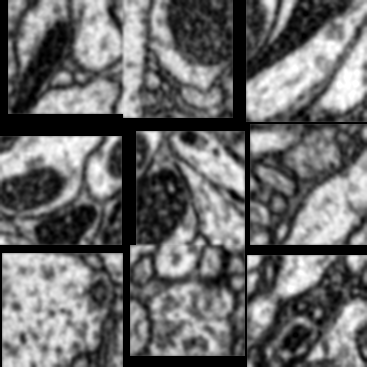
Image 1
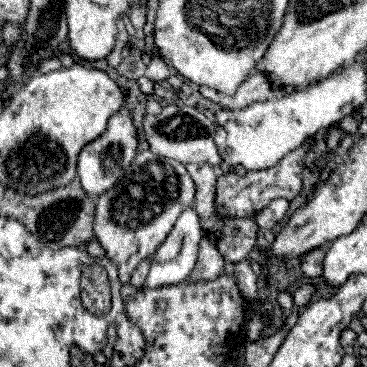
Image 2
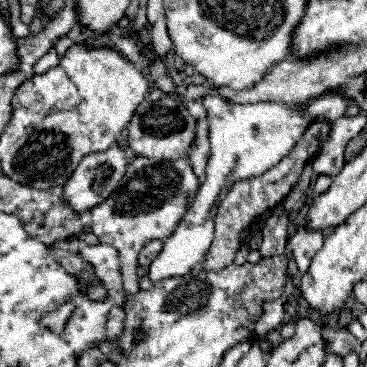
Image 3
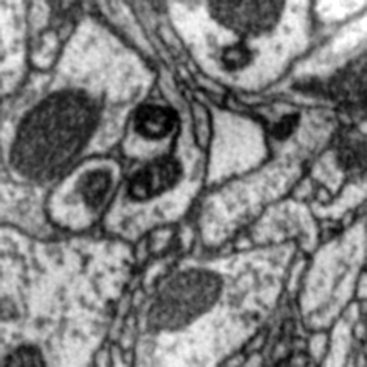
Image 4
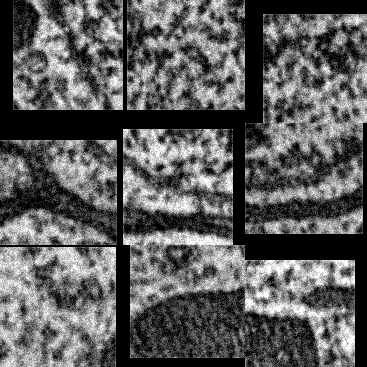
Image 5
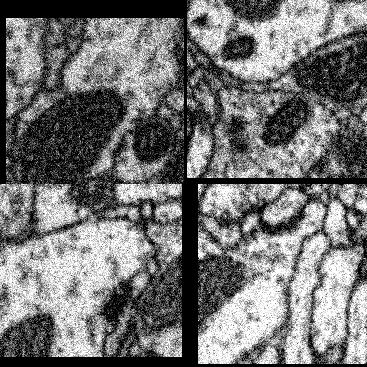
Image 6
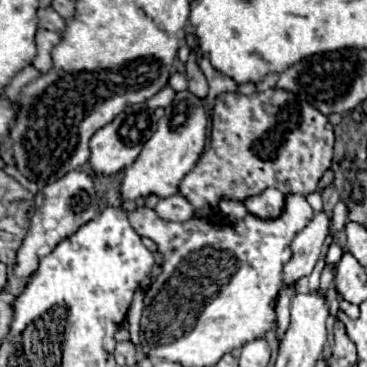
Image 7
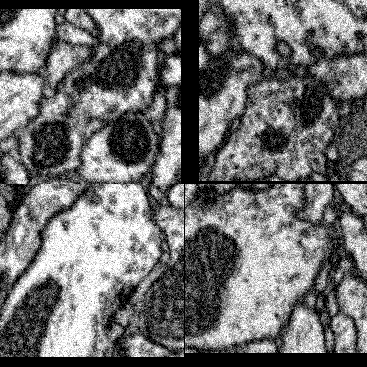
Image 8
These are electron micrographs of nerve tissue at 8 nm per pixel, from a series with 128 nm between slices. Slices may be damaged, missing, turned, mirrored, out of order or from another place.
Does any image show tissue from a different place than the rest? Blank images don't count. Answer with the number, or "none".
5

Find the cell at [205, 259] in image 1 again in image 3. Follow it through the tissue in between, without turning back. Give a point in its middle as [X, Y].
[249, 206]

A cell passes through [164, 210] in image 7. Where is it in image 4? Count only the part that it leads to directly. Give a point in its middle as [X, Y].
[158, 240]

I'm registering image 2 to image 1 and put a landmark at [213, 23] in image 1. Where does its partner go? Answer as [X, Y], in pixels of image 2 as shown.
[224, 21]

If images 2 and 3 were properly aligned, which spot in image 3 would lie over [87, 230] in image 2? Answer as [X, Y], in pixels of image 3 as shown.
[80, 227]

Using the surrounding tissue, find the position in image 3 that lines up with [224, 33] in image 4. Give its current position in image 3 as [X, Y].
[227, 31]

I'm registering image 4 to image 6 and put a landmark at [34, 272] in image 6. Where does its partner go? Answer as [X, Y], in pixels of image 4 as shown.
[36, 282]

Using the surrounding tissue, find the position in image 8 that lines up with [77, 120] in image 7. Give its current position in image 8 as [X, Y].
[76, 124]

